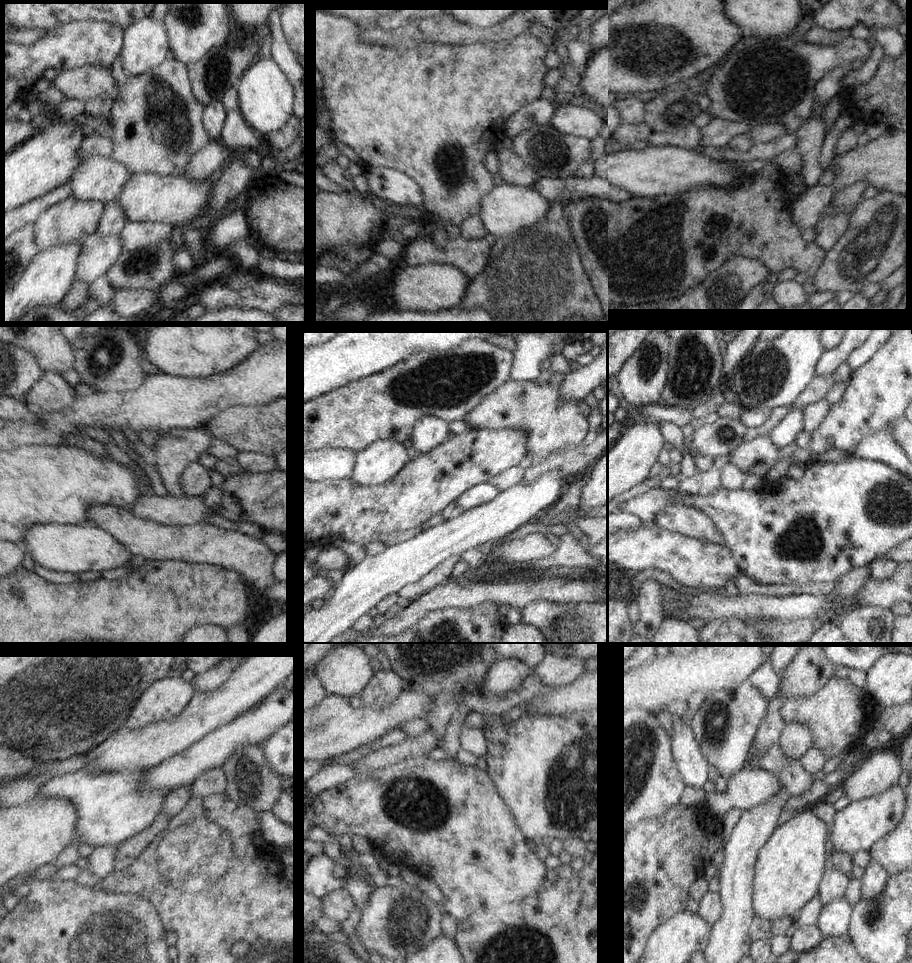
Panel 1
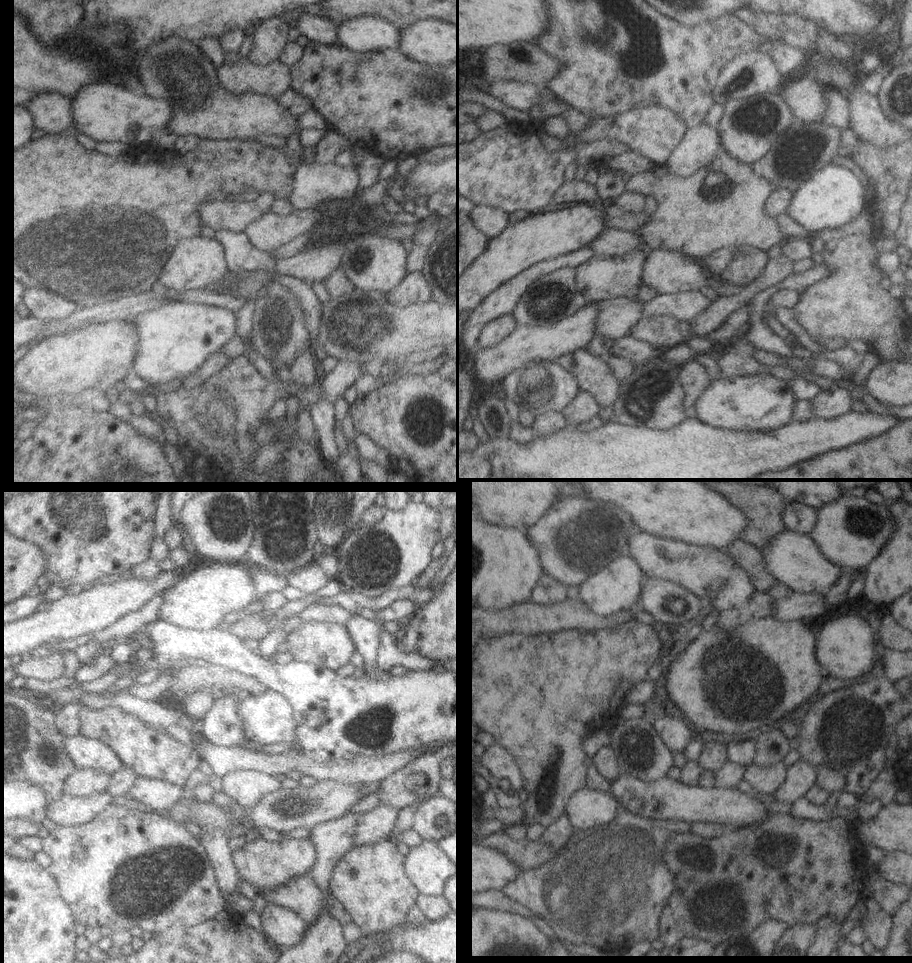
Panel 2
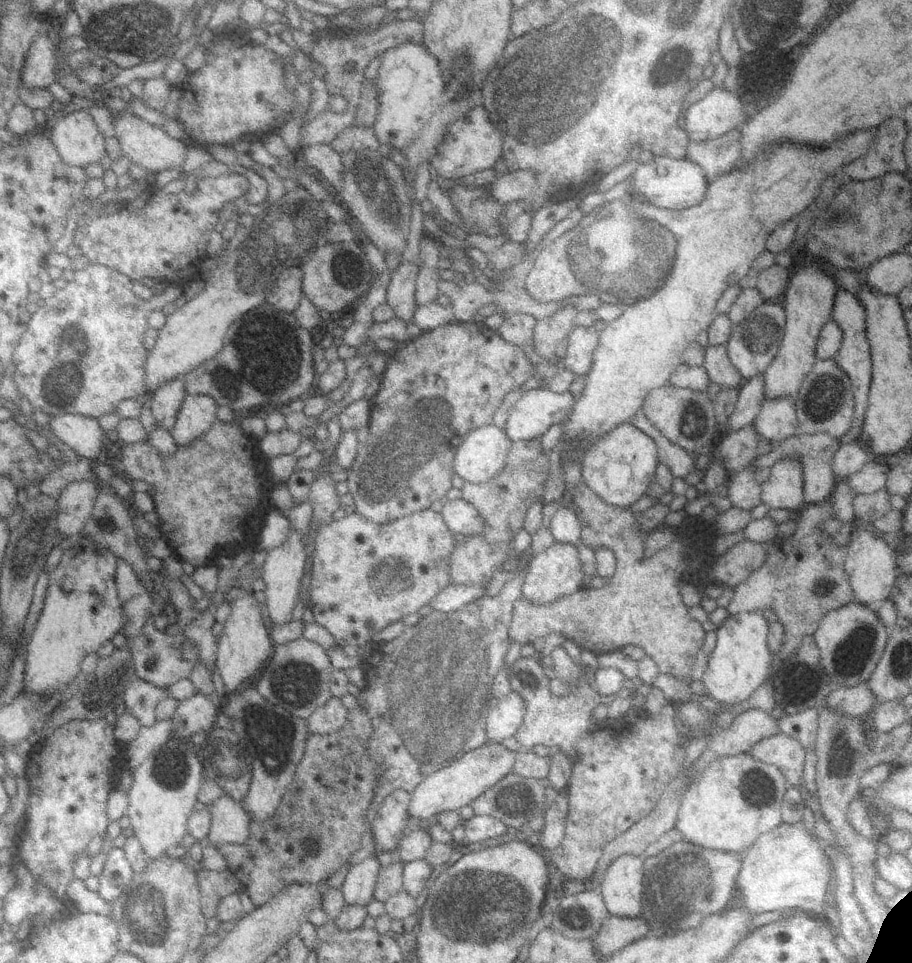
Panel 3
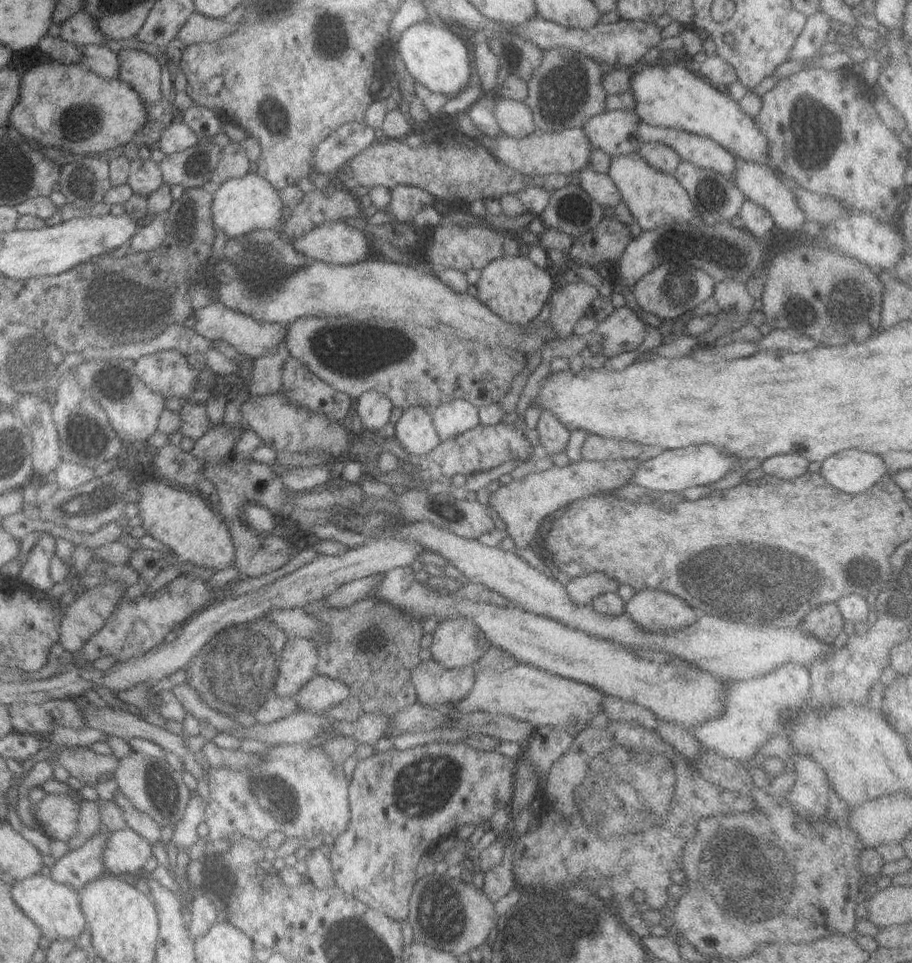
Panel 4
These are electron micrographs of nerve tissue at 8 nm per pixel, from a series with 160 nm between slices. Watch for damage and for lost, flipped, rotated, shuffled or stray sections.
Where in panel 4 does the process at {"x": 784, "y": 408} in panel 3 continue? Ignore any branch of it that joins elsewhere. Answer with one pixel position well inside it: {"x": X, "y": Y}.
{"x": 598, "y": 187}

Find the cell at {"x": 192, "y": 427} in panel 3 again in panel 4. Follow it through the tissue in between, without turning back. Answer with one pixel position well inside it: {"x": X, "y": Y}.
{"x": 295, "y": 662}

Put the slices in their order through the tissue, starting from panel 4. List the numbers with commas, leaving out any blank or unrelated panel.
4, 1, 2, 3

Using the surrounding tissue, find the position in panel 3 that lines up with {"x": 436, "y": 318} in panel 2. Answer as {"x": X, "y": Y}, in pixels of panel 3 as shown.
{"x": 241, "y": 293}

